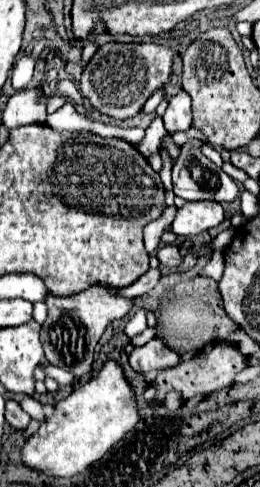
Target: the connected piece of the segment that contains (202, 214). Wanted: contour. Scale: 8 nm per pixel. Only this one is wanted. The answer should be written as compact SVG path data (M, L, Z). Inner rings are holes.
M186 202L178 208L172 232L178 236L196 236L224 222L224 210L218 202Z

